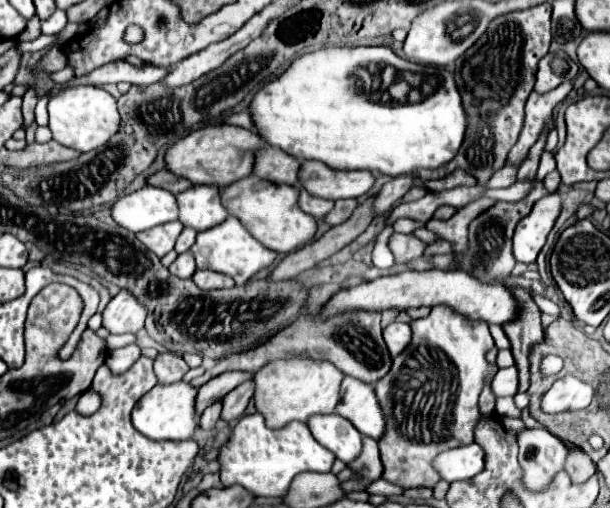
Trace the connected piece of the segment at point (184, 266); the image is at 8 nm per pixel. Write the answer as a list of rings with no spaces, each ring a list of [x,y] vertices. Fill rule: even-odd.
[[[187,251],[187,253],[181,253],[171,265],[169,265],[169,271],[181,279],[189,279],[193,273],[195,273],[195,259],[193,255]]]

